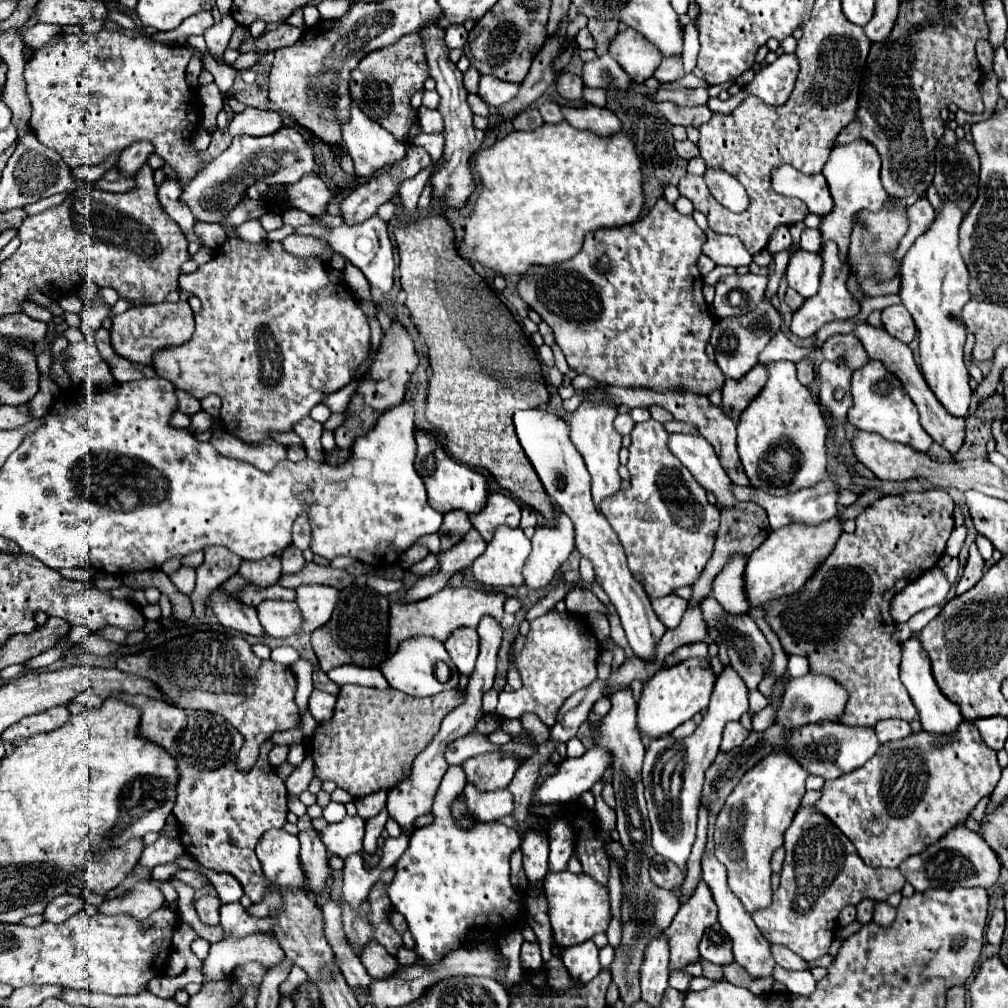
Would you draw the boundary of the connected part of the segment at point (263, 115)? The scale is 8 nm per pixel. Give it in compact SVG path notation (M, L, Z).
M248 107L242 113L236 113L232 123L228 125L228 131L232 137L238 135L252 135L252 137L264 137L264 135L272 135L274 131L282 129L284 121L280 117L280 113L272 111L272 109L252 109Z

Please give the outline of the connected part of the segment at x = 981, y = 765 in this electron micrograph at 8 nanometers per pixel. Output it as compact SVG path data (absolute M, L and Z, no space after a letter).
M964 721L964 723L958 727L958 731L956 731L950 739L938 739L938 737L926 733L926 731L920 731L920 733L910 735L908 739L892 741L892 743L880 745L880 749L878 749L878 753L874 755L874 759L870 759L870 761L868 761L866 765L862 765L858 771L846 773L846 775L842 775L842 777L834 779L834 781L826 781L824 787L822 787L822 799L818 801L816 807L818 807L828 819L832 819L832 821L836 823L836 827L856 845L858 855L864 859L866 865L870 865L870 867L898 867L904 859L926 851L926 847L930 847L932 843L936 843L950 827L954 827L954 825L966 821L966 817L968 817L970 811L976 807L976 803L978 803L984 795L990 795L990 793L994 791L994 787L996 787L998 779L1000 779L1000 773L1002 773L1002 769L1000 769L1000 765L998 765L996 751L984 745L984 741L980 739L980 733L978 733L978 729L974 727L974 723L966 723L966 721Z

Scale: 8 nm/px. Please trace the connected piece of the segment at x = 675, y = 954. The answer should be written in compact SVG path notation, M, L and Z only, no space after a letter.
M700 879L696 891L680 905L672 925L666 929L670 937L670 969L682 969L700 957L698 943L706 927L716 923L716 913L718 907L712 891L706 887L704 879Z

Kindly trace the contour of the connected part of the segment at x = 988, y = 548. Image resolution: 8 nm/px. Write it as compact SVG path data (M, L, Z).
M978 535L978 537L976 537L976 545L978 545L978 549L980 549L980 555L988 561L988 559L992 557L992 553L994 553L994 545L992 545L992 541L986 539L984 535Z

